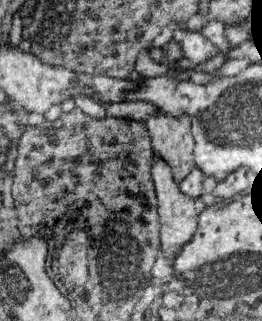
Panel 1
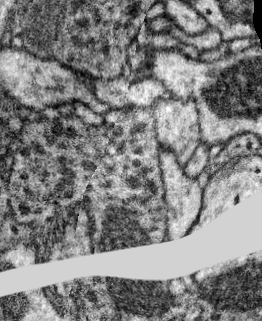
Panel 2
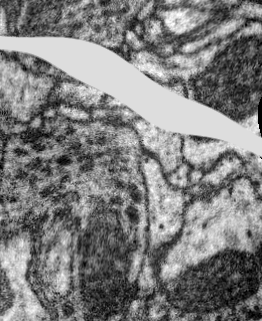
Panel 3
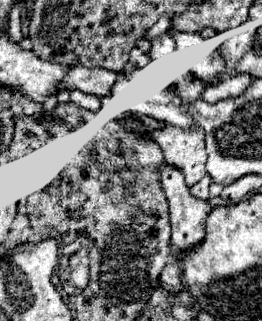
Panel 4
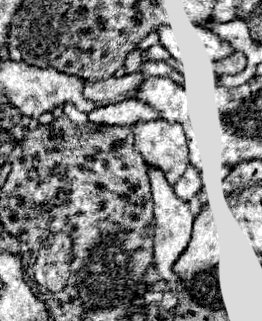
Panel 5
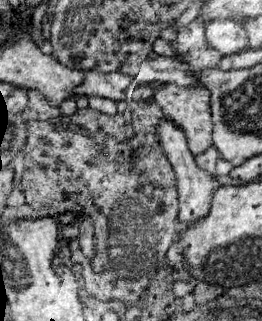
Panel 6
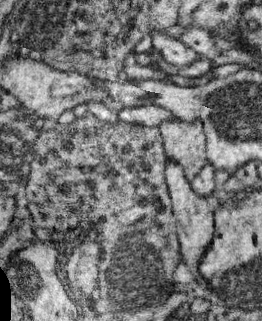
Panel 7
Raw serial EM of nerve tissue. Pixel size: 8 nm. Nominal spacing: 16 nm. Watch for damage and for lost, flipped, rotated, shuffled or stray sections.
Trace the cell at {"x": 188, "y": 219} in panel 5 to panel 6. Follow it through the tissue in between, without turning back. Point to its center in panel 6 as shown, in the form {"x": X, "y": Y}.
{"x": 196, "y": 190}

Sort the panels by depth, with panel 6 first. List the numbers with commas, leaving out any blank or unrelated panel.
6, 4, 3, 1, 7, 2, 5

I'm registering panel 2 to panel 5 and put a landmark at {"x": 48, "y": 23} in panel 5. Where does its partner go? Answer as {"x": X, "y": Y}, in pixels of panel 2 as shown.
{"x": 49, "y": 12}

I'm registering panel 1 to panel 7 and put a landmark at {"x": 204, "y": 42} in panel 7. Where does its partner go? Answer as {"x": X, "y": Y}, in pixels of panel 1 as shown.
{"x": 219, "y": 34}

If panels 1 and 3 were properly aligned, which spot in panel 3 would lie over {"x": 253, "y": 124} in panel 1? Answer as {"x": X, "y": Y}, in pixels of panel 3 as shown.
{"x": 247, "y": 89}

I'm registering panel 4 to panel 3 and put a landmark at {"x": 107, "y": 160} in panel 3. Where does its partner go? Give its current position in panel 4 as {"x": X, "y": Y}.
{"x": 127, "y": 181}

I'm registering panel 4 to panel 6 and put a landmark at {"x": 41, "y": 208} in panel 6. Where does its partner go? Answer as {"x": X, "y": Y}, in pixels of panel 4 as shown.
{"x": 45, "y": 229}

